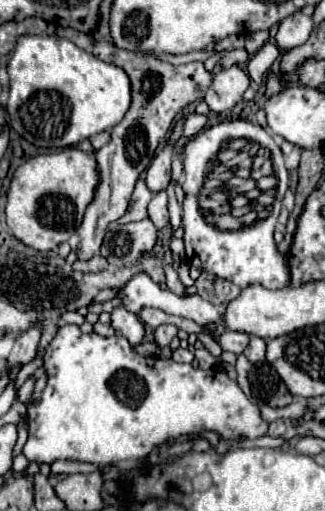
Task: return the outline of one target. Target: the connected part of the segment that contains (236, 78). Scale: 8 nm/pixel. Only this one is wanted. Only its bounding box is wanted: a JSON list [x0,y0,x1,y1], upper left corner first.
[204,66,250,114]

